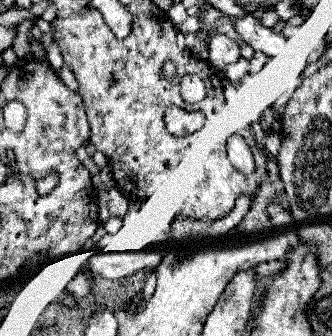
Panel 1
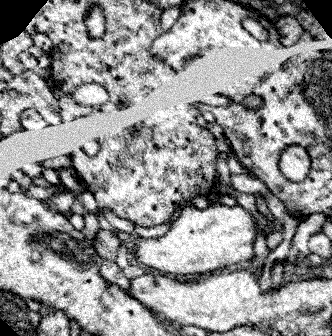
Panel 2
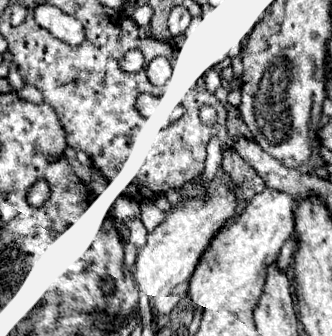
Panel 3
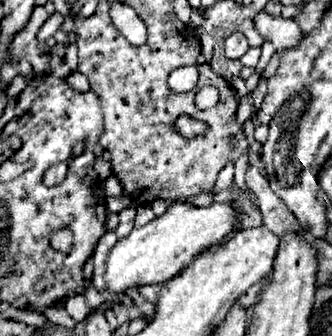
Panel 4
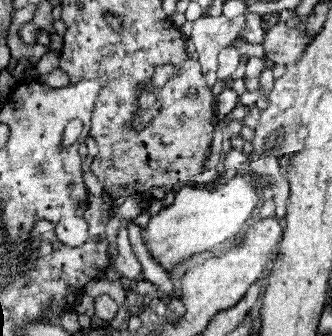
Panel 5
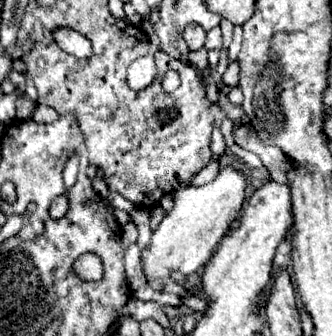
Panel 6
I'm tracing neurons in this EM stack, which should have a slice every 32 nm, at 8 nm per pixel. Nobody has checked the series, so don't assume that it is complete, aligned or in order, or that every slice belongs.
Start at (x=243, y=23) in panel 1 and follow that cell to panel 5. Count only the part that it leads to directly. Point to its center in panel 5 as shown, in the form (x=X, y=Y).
(x=284, y=46)

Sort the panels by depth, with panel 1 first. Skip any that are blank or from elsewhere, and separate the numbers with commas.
1, 3, 4, 6, 2, 5

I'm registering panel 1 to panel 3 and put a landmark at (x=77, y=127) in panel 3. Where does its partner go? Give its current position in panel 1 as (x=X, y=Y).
(x=106, y=129)

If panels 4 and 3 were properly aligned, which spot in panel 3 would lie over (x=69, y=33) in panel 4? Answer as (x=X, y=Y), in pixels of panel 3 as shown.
(x=6, y=52)

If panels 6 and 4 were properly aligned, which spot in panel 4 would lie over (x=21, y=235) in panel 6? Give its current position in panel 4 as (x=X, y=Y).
(x=11, y=185)

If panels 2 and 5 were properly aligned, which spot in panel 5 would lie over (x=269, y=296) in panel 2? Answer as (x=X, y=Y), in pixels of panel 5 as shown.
(x=178, y=317)

